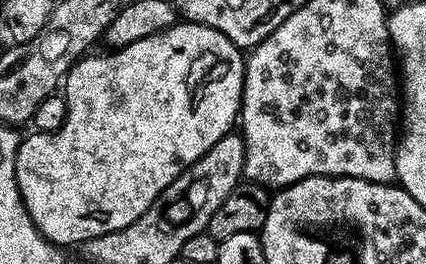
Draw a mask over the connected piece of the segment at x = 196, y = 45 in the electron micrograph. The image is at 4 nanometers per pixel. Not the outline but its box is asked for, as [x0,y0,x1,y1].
[16,21,246,248]

